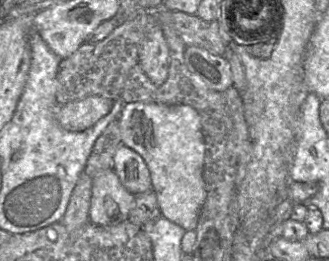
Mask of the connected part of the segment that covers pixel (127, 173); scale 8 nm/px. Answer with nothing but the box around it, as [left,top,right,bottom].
[113,144,152,194]

